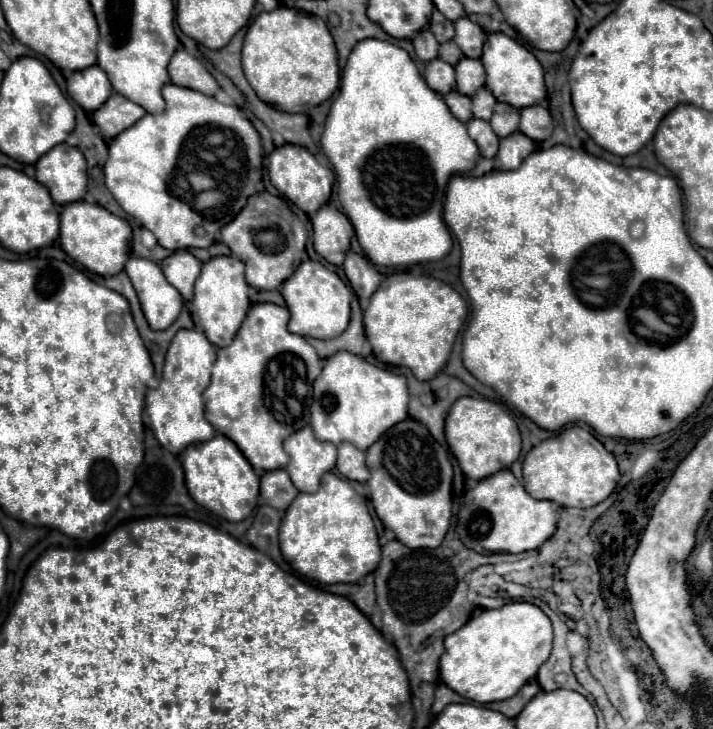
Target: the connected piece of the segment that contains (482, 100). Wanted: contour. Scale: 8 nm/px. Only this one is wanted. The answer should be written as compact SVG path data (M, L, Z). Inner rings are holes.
M479 88L475 96L471 96L473 100L473 116L481 118L481 120L489 120L493 114L493 108L497 104L495 96L487 90L487 88Z

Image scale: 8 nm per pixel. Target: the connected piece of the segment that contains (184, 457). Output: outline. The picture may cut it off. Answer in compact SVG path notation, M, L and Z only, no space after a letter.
M217 434L207 442L187 446L181 454L181 464L185 470L185 484L191 498L213 514L231 522L239 522L245 520L257 506L259 476L255 474L247 458L243 458L241 450L227 436Z

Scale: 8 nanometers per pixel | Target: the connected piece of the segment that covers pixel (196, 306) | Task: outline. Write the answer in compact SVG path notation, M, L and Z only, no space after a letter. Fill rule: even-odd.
M215 256L203 264L201 274L195 282L191 314L197 320L195 328L201 330L211 344L229 346L249 306L251 306L251 300L249 300L249 284L245 282L245 266L237 256Z

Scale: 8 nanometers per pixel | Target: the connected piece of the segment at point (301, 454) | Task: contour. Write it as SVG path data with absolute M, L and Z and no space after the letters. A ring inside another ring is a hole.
M311 426L297 430L283 442L285 452L289 454L287 472L291 474L291 482L299 492L317 492L319 480L325 472L333 470L337 448L331 442L319 442L313 436Z

